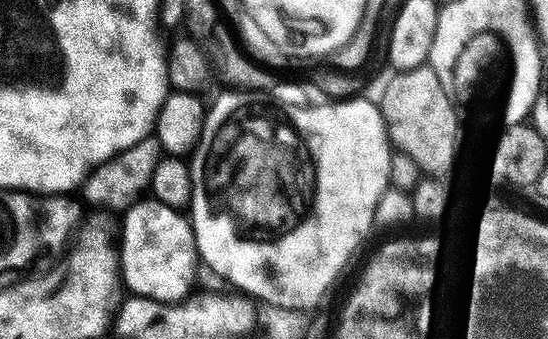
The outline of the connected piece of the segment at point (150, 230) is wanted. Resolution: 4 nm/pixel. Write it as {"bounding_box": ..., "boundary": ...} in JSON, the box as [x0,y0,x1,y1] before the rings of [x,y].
{"bounding_box":[120,197,200,303],"boundary":[[[143,197],[121,216],[120,279],[127,292],[164,303],[177,302],[191,292],[194,270],[200,267],[194,231],[185,214],[153,197]]]}

